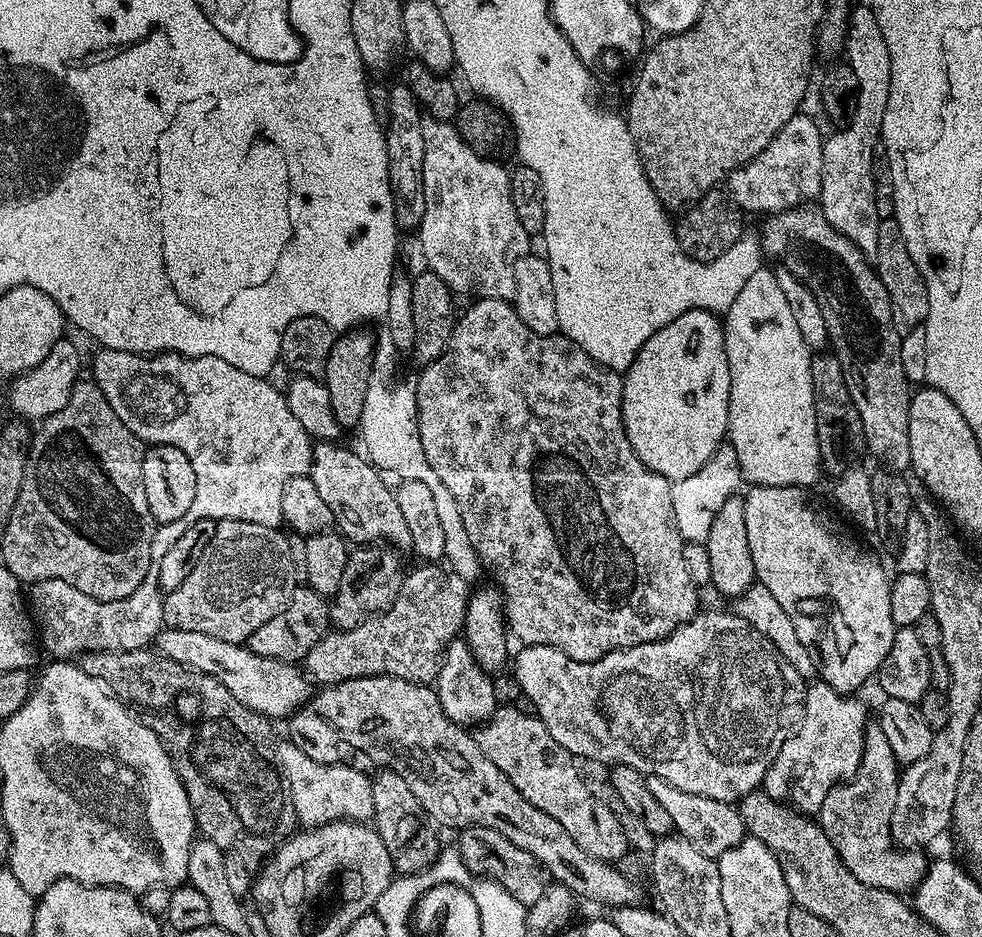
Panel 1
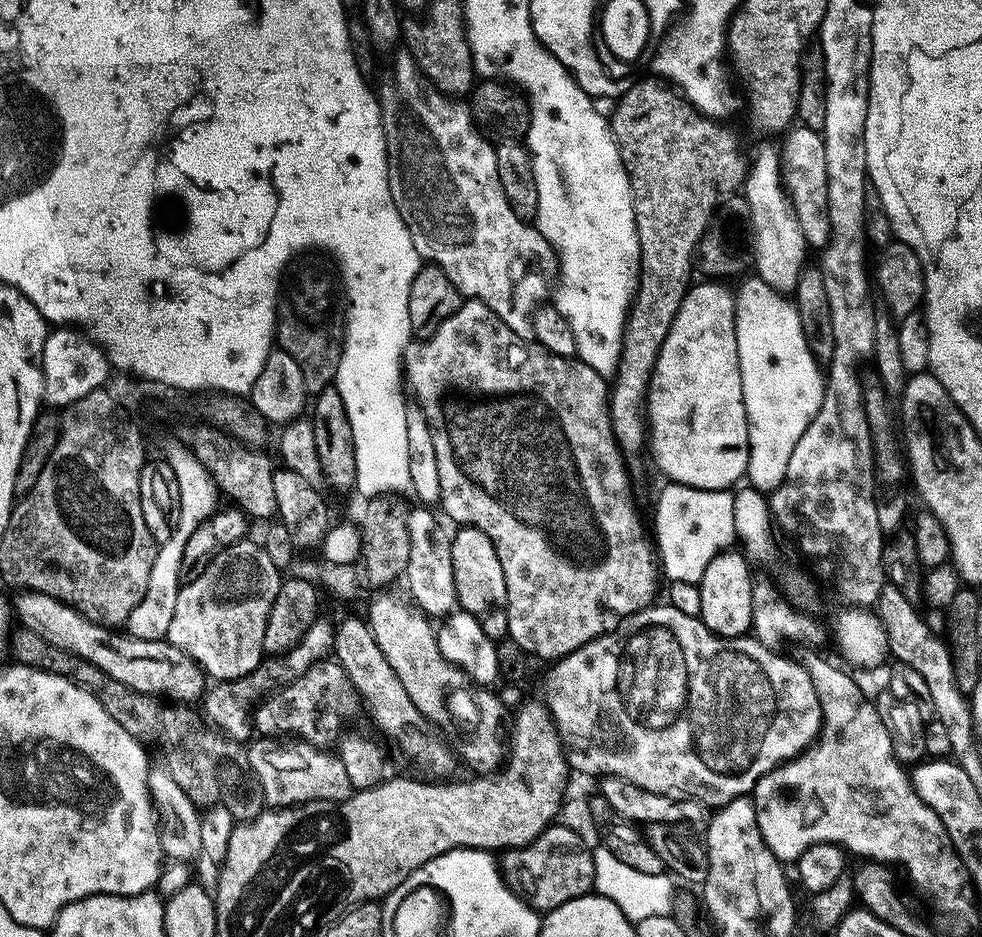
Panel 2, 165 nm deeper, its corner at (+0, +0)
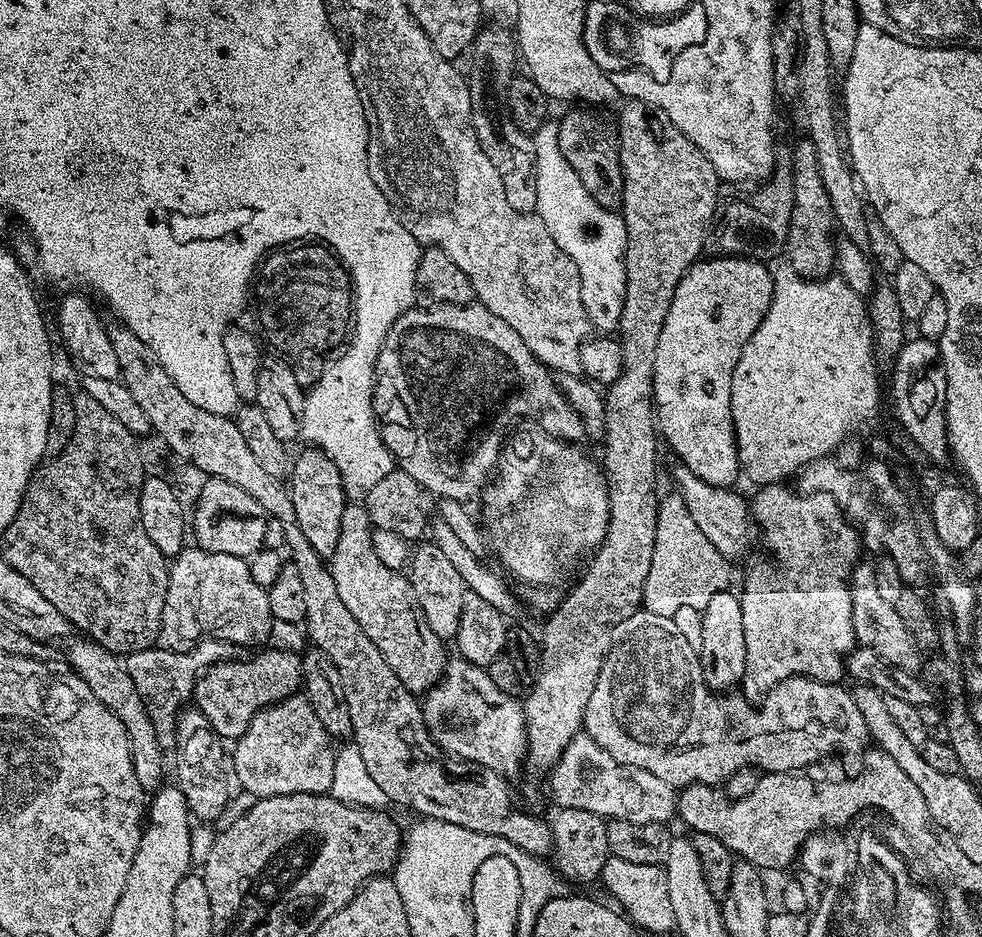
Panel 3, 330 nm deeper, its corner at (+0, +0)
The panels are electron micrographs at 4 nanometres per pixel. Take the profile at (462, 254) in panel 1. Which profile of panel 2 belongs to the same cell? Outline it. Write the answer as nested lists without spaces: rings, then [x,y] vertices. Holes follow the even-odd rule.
[[[401,50],[397,54],[396,61],[392,64],[392,73],[381,82],[380,88],[378,84],[378,99],[382,122],[384,123],[384,133],[386,134],[388,155],[392,158],[404,156],[400,160],[400,165],[397,168],[395,165],[394,168],[394,192],[398,197],[400,213],[406,222],[406,230],[410,230],[410,238],[414,238],[414,250],[418,250],[421,261],[441,268],[446,274],[446,278],[450,278],[450,282],[454,282],[454,286],[460,291],[461,297],[482,301],[490,311],[498,314],[498,318],[502,318],[502,322],[506,322],[506,326],[510,326],[510,330],[514,330],[519,336],[531,337],[534,308],[533,305],[516,304],[516,292],[523,290],[524,283],[527,280],[533,280],[534,283],[540,284],[543,282],[544,276],[555,277],[558,272],[558,257],[556,249],[552,246],[552,241],[540,233],[540,229],[536,227],[535,223],[521,220],[518,214],[514,214],[510,202],[506,202],[506,190],[502,190],[502,182],[498,178],[498,162],[496,161],[496,149],[493,141],[478,127],[475,118],[472,117],[471,107],[463,99],[453,98],[447,96],[445,92],[440,92],[424,76],[423,70],[417,66],[416,60],[407,50]]]

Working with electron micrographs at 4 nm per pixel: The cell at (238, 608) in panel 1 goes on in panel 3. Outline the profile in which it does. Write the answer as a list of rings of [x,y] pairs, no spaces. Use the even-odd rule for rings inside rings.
[[[186,546],[171,561],[166,602],[162,606],[160,640],[163,647],[187,649],[204,637],[260,646],[272,632],[274,621],[267,587],[252,577],[249,561],[234,554],[214,554]]]

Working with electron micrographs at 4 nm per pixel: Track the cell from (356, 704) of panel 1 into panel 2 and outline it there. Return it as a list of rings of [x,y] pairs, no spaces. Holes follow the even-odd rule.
[[[323,658],[310,666],[301,677],[294,678],[284,687],[277,687],[268,692],[255,705],[255,731],[268,738],[277,734],[299,738],[308,744],[315,744],[318,748],[327,749],[341,739],[340,691],[348,687],[348,676],[340,661],[335,658]]]

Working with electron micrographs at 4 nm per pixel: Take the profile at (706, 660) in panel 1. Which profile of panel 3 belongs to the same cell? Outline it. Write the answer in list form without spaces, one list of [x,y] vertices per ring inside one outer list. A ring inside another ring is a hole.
[[[641,610],[635,612],[630,618],[626,618],[626,622],[622,622],[616,627],[612,649],[609,650],[608,657],[602,662],[602,670],[598,674],[598,682],[594,686],[594,694],[590,694],[590,706],[586,706],[583,731],[590,738],[594,738],[594,742],[598,742],[598,746],[602,746],[602,750],[606,750],[606,754],[610,754],[610,758],[614,758],[619,764],[634,766],[638,770],[650,770],[650,774],[662,778],[662,782],[670,782],[673,788],[677,790],[684,788],[687,784],[702,784],[705,786],[716,784],[716,786],[720,786],[723,785],[725,780],[729,780],[735,772],[749,766],[757,770],[763,770],[765,773],[796,772],[797,770],[807,769],[804,767],[807,764],[814,763],[819,756],[830,755],[835,748],[841,748],[844,752],[858,751],[857,753],[859,753],[865,747],[863,744],[866,742],[869,743],[868,727],[862,718],[862,710],[858,710],[858,706],[854,702],[852,692],[849,689],[844,689],[844,686],[840,682],[827,684],[821,680],[814,680],[807,674],[791,676],[778,686],[774,686],[771,692],[763,697],[761,704],[764,705],[755,712],[748,705],[751,703],[743,695],[717,695],[717,693],[706,686],[704,671],[700,665],[697,649],[692,648],[690,642],[686,642],[686,638],[682,638],[682,634],[678,634],[678,626],[674,626],[672,619]]]

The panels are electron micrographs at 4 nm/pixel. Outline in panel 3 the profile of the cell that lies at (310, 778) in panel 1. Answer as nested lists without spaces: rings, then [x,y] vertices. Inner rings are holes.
[[[297,694],[287,700],[280,701],[279,704],[272,704],[268,708],[264,708],[253,718],[250,722],[250,726],[235,741],[234,747],[236,747],[236,749],[230,752],[230,768],[234,773],[235,783],[237,780],[237,782],[252,795],[252,798],[285,796],[286,794],[324,794],[331,789],[332,783],[334,782],[334,762],[336,761],[337,749],[335,747],[332,748],[332,744],[334,744],[333,737],[328,735],[328,732],[322,726],[322,722],[318,722],[318,714],[314,714],[310,702],[304,699],[303,695]]]

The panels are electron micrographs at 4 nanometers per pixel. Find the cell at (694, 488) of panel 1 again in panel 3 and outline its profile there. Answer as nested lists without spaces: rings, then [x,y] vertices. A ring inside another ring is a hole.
[[[671,492],[666,497],[663,495],[659,501],[653,561],[650,562],[646,586],[643,587],[645,611],[668,619],[683,606],[703,611],[714,594],[731,587],[730,566],[731,561],[718,552],[707,536],[700,532],[680,494]]]

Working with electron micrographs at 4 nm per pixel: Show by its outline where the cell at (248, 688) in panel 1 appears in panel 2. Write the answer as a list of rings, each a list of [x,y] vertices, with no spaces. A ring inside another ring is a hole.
[[[24,590],[19,594],[21,596],[14,600],[14,616],[23,627],[34,630],[34,634],[46,638],[54,646],[66,649],[72,656],[80,656],[91,664],[96,664],[107,676],[114,677],[118,682],[147,696],[167,698],[172,702],[197,701],[205,693],[204,669],[196,663],[193,656],[171,644],[167,638],[147,640],[113,630],[95,620],[89,620],[66,602],[50,598],[50,594],[31,590]]]

